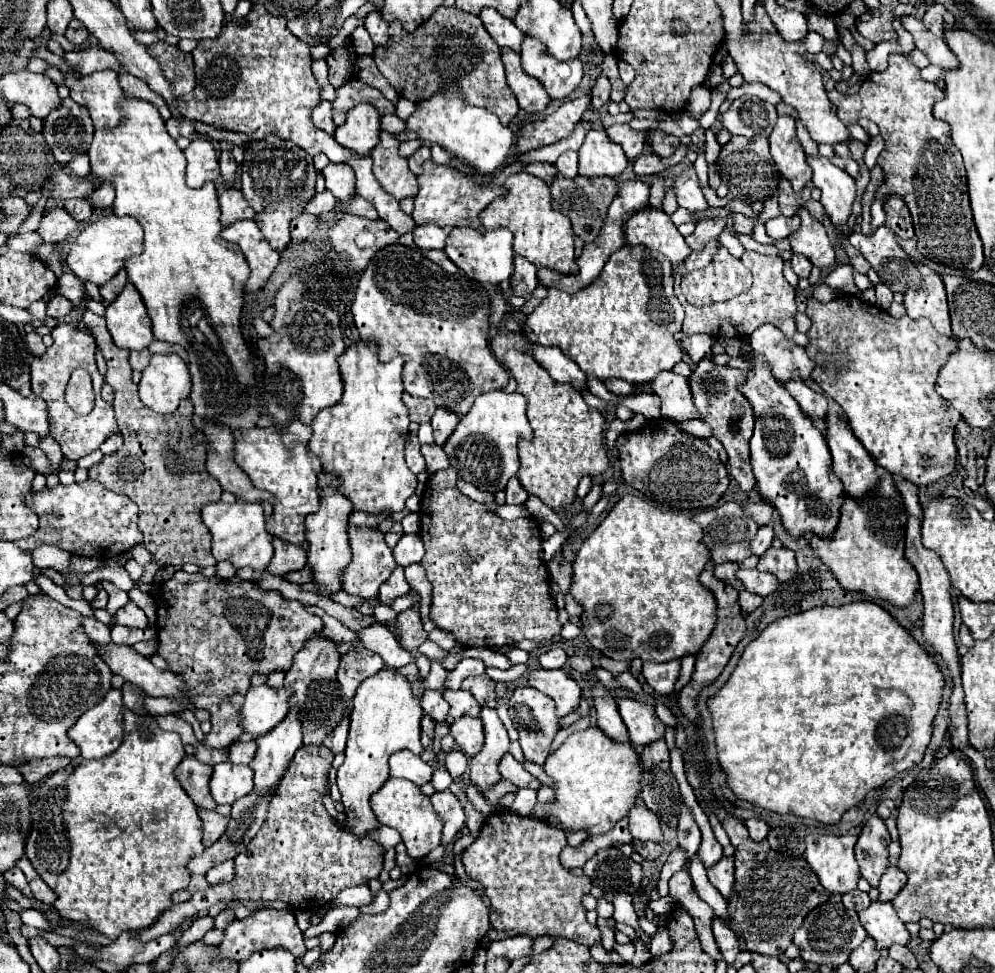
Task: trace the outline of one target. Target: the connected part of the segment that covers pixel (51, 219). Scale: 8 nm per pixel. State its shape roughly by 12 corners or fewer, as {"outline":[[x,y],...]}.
{"outline":[[64,207],[44,213],[38,233],[50,243],[64,241],[78,221]]}

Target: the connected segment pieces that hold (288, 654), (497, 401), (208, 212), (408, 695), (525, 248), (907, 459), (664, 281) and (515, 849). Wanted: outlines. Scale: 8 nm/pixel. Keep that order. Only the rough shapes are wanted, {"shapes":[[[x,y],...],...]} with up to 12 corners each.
{"shapes":[[[176,571],[158,655],[242,733],[254,673],[288,671],[322,619],[252,581]],[[476,397],[442,449],[460,479],[506,487],[532,437],[526,397]],[[124,93],[94,177],[144,227],[124,269],[154,337],[188,351],[194,417],[240,437],[260,399],[250,275],[212,181]],[[392,667],[360,683],[338,779],[346,827],[378,827],[388,757],[422,753],[424,711]],[[522,171],[480,213],[514,253],[576,275],[574,231],[548,185]],[[854,295],[810,297],[812,379],[876,463],[950,475],[936,393],[958,341]],[[624,245],[528,315],[586,375],[648,383],[682,361],[666,257]],[[494,811],[462,853],[496,931],[602,943],[560,827]]]}

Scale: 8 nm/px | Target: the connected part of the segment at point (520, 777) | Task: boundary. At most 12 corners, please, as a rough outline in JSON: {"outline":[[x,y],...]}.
{"outline":[[510,753],[500,759],[498,771],[516,787],[538,789],[540,781],[524,771]]}

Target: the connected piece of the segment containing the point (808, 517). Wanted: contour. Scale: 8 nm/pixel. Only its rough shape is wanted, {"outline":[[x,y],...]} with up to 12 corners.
{"outline":[[760,357],[756,489],[788,535],[832,537],[844,489],[828,443]]}

